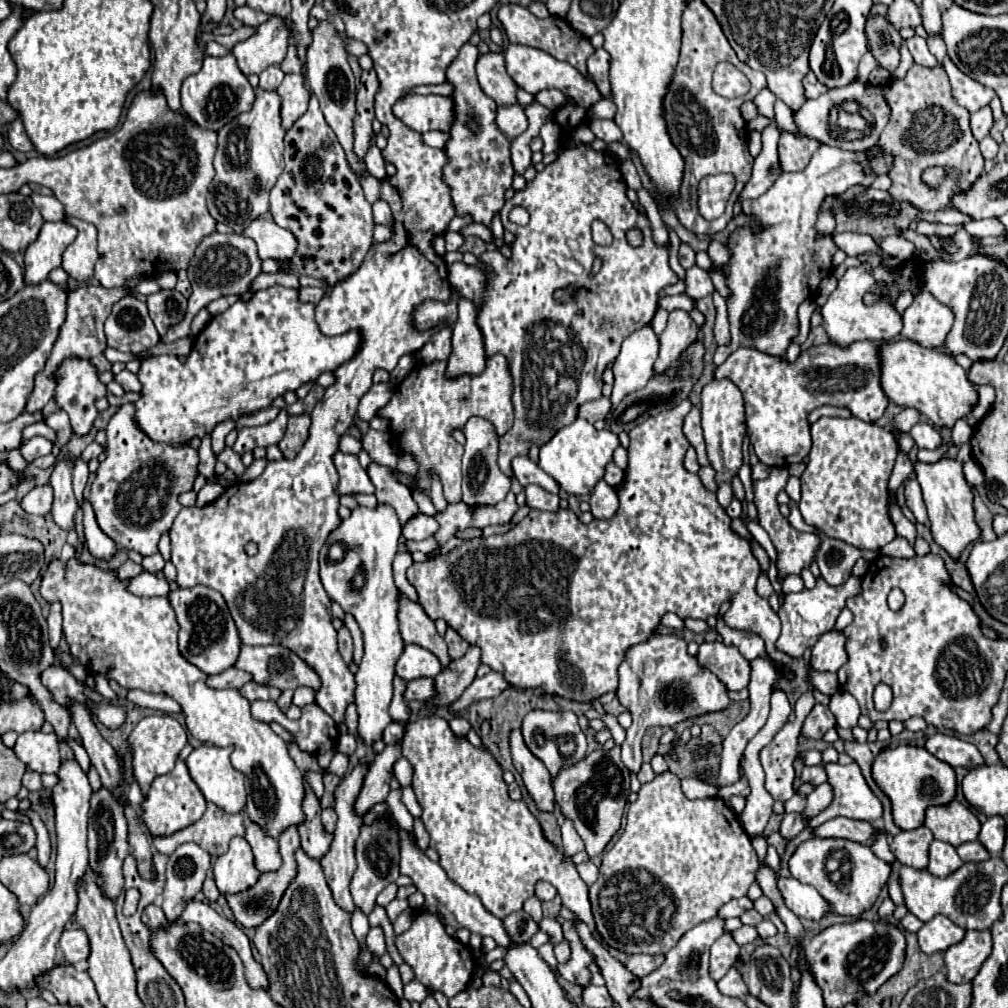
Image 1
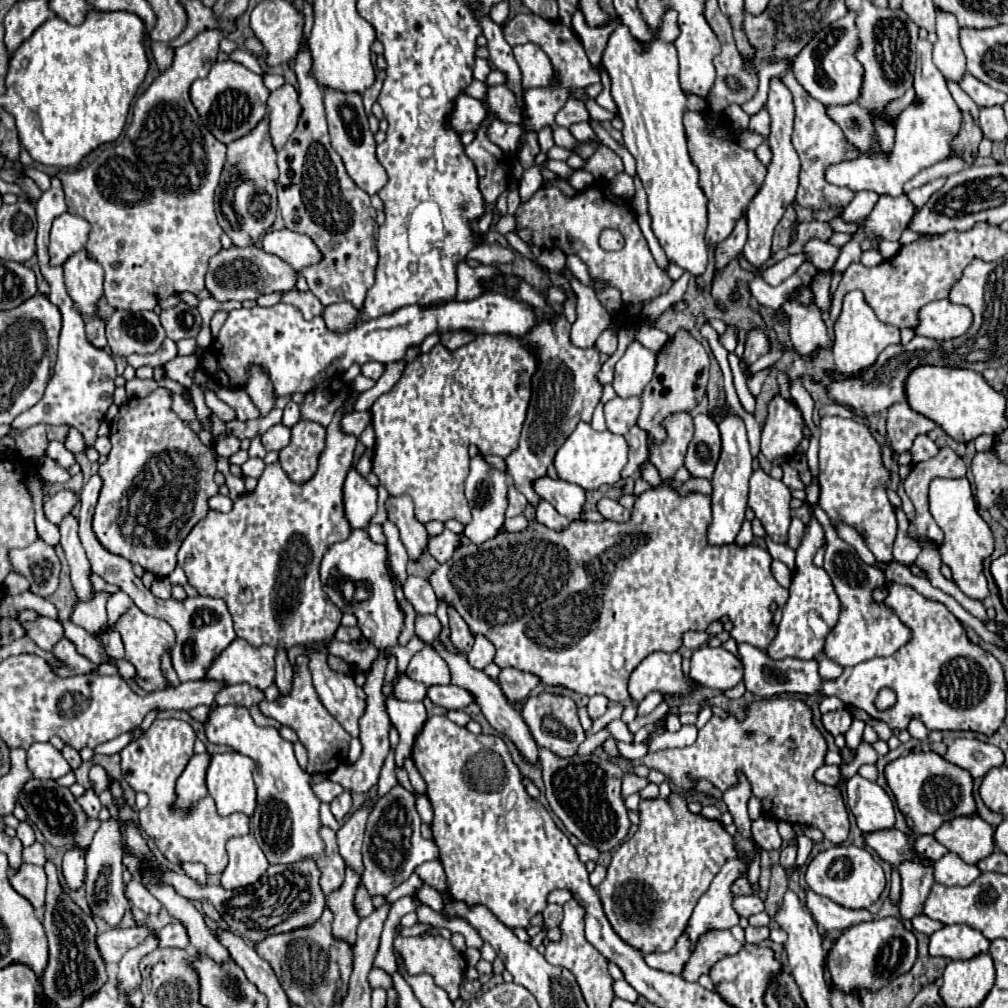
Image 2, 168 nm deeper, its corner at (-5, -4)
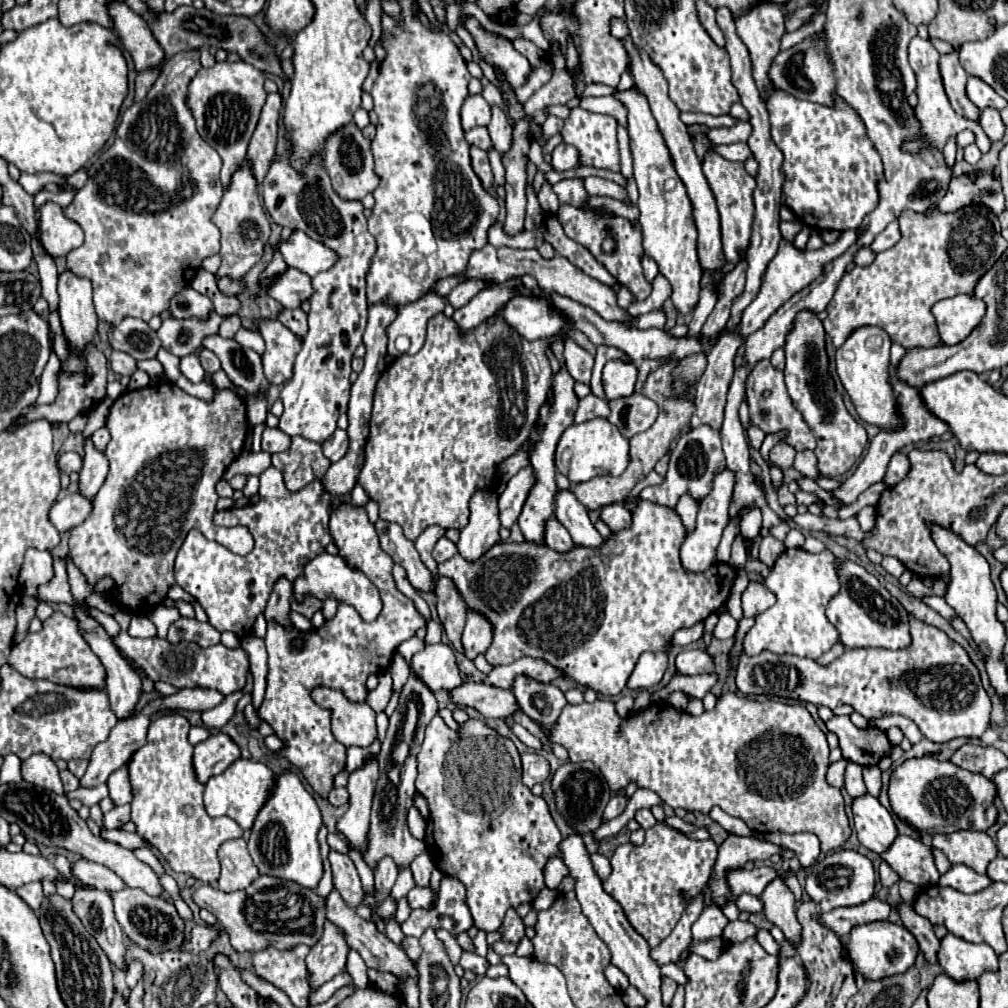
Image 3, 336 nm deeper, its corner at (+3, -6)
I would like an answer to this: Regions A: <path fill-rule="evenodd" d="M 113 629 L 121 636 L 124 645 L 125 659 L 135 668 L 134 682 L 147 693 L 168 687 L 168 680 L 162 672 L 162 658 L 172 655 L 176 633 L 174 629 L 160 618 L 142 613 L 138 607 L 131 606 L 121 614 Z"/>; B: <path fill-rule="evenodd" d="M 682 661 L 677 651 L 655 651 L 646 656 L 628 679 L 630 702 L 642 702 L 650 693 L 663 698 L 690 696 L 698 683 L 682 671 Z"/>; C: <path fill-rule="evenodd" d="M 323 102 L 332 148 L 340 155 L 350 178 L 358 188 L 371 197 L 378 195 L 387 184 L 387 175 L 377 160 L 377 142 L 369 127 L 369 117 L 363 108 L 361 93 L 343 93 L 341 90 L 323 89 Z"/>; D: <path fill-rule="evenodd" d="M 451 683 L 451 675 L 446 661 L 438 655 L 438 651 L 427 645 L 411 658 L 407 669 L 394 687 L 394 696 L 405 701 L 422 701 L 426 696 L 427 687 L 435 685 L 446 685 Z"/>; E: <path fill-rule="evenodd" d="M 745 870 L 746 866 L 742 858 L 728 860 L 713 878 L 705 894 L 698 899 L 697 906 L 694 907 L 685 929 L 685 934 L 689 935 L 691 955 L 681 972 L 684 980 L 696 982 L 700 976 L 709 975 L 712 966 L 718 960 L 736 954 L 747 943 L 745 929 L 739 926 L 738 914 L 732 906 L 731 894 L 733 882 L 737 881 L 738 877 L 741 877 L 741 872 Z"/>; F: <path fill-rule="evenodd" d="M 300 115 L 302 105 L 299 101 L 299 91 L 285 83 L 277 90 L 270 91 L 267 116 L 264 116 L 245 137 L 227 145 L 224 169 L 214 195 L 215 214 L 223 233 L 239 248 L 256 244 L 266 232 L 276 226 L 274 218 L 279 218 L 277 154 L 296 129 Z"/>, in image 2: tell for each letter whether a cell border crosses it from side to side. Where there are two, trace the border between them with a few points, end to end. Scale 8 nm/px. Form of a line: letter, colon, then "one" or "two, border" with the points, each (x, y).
A: one
B: one
C: one
D: two, border (405, 672), (412, 679), (427, 686)
E: two, border (738, 925), (720, 930), (707, 930), (697, 940), (693, 953)
F: two, border (268, 114), (270, 141), (277, 151)

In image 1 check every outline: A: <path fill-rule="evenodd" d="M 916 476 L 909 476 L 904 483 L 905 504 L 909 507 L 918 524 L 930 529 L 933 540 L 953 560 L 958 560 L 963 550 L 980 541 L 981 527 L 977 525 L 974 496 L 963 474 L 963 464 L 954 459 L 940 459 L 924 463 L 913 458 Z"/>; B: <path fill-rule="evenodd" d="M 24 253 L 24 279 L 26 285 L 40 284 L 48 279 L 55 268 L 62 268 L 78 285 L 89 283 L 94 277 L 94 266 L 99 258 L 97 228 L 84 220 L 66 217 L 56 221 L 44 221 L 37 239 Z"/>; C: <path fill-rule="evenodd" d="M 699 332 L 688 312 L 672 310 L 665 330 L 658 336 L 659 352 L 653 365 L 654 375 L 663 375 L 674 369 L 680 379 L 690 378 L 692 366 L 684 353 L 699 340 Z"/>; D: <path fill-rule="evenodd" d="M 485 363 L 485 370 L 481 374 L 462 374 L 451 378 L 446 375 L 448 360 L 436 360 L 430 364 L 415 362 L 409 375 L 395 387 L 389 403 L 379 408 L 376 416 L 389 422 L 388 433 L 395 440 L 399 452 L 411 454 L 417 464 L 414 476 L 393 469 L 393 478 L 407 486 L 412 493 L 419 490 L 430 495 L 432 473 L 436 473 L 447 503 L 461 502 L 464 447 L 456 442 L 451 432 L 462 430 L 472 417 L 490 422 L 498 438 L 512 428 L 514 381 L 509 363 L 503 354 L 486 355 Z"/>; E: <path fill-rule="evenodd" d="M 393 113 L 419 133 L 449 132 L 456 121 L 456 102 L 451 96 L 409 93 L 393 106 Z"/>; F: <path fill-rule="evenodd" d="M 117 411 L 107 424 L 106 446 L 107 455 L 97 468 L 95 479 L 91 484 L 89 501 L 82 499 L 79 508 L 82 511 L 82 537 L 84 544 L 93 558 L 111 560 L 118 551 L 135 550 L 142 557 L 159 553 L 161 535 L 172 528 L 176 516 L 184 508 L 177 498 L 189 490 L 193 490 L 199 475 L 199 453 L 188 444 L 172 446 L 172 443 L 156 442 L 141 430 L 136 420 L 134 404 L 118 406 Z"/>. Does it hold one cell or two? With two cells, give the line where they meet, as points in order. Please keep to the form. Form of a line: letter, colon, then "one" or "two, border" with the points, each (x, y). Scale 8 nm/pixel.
A: two, border (916, 476), (916, 480), (921, 488), (921, 496), (930, 522), (930, 528)
B: two, border (66, 218), (76, 228), (77, 233), (73, 241), (62, 252), (60, 267)
C: one
D: one
E: one
F: two, border (89, 501), (96, 524), (121, 549)

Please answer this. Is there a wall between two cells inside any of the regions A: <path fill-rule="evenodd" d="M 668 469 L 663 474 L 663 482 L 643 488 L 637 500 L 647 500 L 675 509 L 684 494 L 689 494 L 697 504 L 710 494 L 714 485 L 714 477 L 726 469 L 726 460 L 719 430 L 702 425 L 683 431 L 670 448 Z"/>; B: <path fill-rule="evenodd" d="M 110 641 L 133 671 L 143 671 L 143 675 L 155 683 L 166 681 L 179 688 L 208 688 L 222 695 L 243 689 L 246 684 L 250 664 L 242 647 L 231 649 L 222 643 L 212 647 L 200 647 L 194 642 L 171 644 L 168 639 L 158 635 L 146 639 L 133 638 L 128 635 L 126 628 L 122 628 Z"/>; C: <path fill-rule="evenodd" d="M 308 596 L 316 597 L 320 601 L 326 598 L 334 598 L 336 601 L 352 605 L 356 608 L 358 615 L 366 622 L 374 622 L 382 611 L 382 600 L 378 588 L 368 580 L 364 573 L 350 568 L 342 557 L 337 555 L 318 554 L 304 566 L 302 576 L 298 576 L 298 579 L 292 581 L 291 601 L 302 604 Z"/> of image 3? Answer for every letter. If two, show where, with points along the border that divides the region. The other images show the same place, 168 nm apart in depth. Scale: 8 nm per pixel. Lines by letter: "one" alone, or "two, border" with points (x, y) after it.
A: one
B: one
C: one

